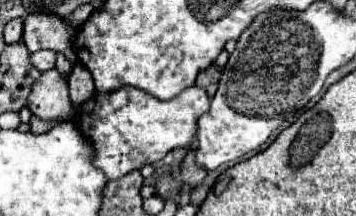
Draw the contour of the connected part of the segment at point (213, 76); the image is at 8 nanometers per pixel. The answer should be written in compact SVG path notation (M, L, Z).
M211 65L211 67L203 69L203 71L199 73L199 77L197 77L197 85L199 85L201 89L205 89L209 97L215 95L217 83L219 83L219 67L217 67L217 65Z

